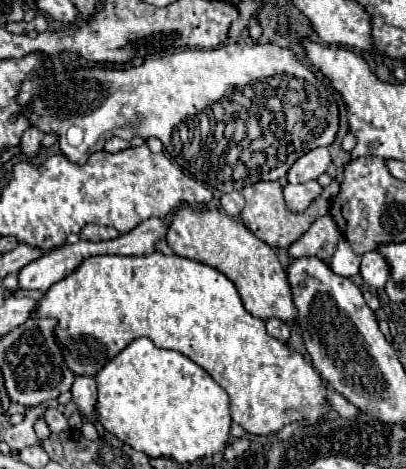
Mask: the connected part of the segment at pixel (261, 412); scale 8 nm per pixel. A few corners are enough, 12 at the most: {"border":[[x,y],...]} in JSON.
{"border":[[99,255],[51,285],[75,375],[137,337],[203,367],[251,435],[327,421],[315,367],[217,269]]}

